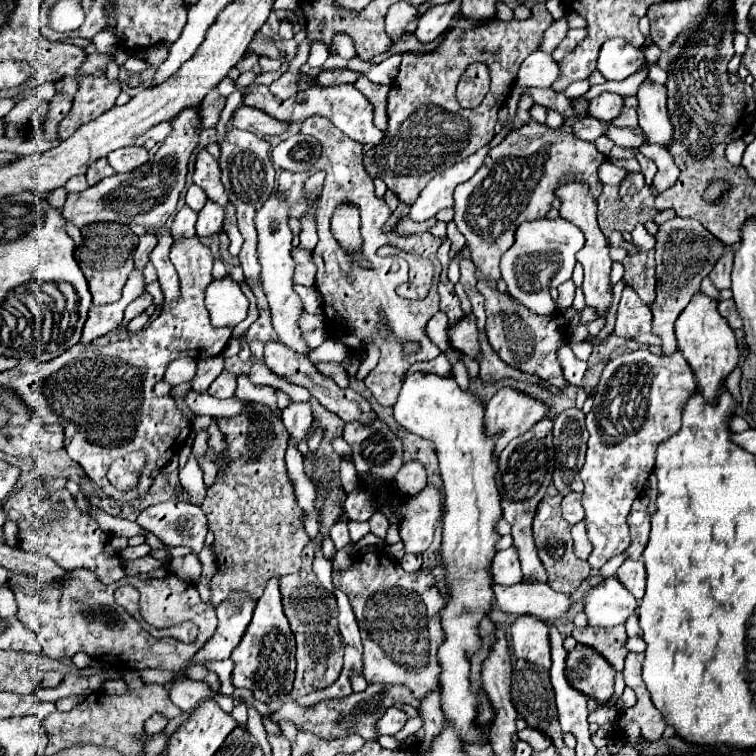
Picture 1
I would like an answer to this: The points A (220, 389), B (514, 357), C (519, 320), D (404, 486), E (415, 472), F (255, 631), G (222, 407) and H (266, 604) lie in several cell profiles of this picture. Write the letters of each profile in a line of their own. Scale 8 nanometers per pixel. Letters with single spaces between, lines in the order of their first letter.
A
B C
D E
F H
G

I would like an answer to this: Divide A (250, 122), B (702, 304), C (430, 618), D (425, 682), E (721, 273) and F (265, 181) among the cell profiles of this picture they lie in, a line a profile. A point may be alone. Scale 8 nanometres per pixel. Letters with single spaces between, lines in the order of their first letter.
A
B
C D
E
F

